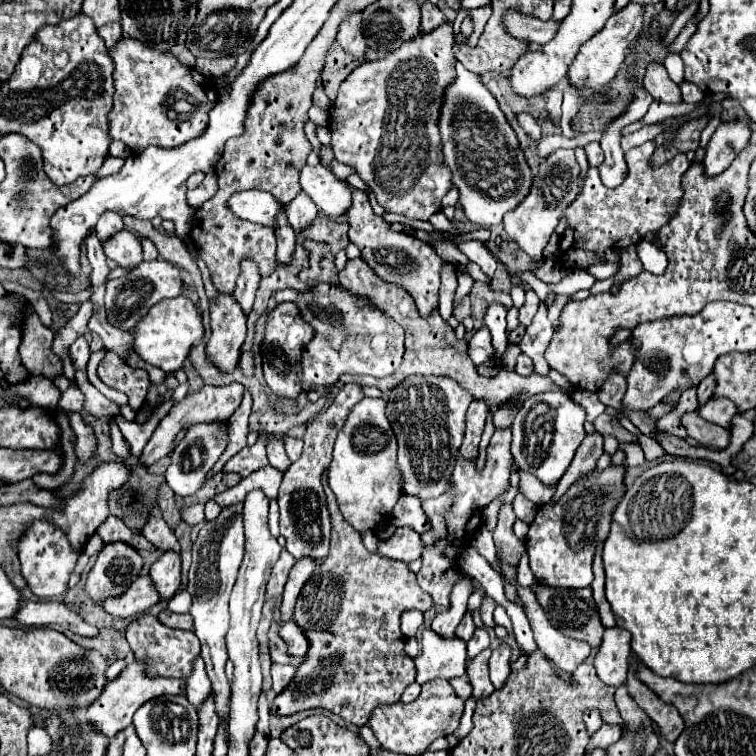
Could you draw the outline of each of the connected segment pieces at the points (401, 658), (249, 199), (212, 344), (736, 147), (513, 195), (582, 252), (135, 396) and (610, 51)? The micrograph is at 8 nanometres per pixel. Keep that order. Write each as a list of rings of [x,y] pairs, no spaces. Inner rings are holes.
[[[327,473],[323,475],[323,487],[327,493],[327,505],[331,511],[333,525],[341,525],[341,531],[333,531],[331,535],[331,551],[327,559],[319,565],[317,573],[313,573],[293,609],[293,621],[307,633],[309,637],[309,651],[305,661],[297,667],[291,683],[273,699],[271,715],[293,715],[305,709],[327,709],[339,715],[345,723],[363,727],[371,716],[371,711],[378,705],[388,702],[397,703],[403,689],[415,681],[415,663],[403,651],[405,639],[399,631],[399,617],[405,609],[419,609],[427,611],[433,607],[431,595],[427,595],[415,579],[415,573],[403,561],[383,559],[381,555],[369,553],[363,543],[359,531],[355,531],[341,515],[337,507],[337,499],[327,489]]]
[[[247,189],[247,191],[233,193],[227,201],[227,207],[239,219],[273,227],[275,211],[279,211],[279,207],[283,205],[271,193],[265,193],[259,189]]]
[[[217,291],[209,305],[213,333],[207,343],[207,355],[223,373],[233,373],[239,363],[241,345],[247,335],[247,315],[243,313],[235,297],[229,293]]]
[[[735,117],[735,119],[723,121],[715,129],[705,149],[707,153],[705,153],[703,165],[707,175],[723,173],[731,165],[735,155],[749,145],[749,139],[751,139],[751,127],[743,119]]]
[[[459,61],[455,69],[457,77],[451,85],[445,87],[443,105],[439,109],[443,163],[451,169],[453,185],[459,189],[459,203],[467,219],[475,225],[499,225],[503,221],[503,215],[517,209],[519,203],[527,197],[529,187],[517,187],[511,173],[497,171],[497,153],[505,151],[499,151],[499,143],[487,139],[487,135],[483,135],[483,129],[479,129],[479,121],[489,121],[481,117],[481,105],[499,105],[497,99],[489,93],[477,73],[471,73]]]
[[[647,141],[627,151],[625,161],[629,167],[629,177],[615,189],[607,189],[605,185],[601,185],[599,171],[593,167],[589,169],[581,193],[563,211],[567,229],[561,235],[561,261],[565,267],[575,265],[583,269],[591,263],[603,261],[605,249],[629,247],[631,243],[639,243],[649,231],[657,231],[673,219],[683,197],[681,177],[691,167],[691,163],[687,161],[685,153],[679,153],[661,167],[651,167],[653,151],[655,141]]]
[[[105,351],[105,357],[97,367],[97,375],[107,387],[123,391],[129,397],[129,407],[133,411],[141,409],[147,389],[151,385],[143,369],[131,369],[117,353]]]
[[[629,1],[627,7],[623,7],[621,11],[617,11],[615,15],[611,15],[605,23],[605,27],[593,35],[587,43],[583,43],[583,47],[579,49],[575,61],[569,67],[569,81],[579,87],[579,89],[605,89],[609,85],[609,81],[617,75],[617,71],[621,69],[625,57],[629,55],[629,47],[631,43],[637,39],[637,35],[643,29],[643,5]]]

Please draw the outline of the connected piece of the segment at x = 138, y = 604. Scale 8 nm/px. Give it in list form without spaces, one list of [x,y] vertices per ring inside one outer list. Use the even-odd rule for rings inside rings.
[[[137,577],[123,595],[103,599],[101,607],[117,617],[137,617],[155,603],[159,603],[159,593],[151,587],[151,579]]]

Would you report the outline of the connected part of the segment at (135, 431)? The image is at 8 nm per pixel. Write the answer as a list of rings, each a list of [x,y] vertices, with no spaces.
[[[121,413],[113,415],[113,419],[115,419],[117,427],[121,429],[123,437],[127,439],[127,443],[131,445],[131,453],[139,459],[141,453],[143,453],[143,447],[147,445],[149,435],[155,431],[155,427],[159,425],[159,419],[161,419],[161,417],[159,417],[159,413],[155,413],[145,425],[137,425],[137,423],[133,423],[133,421],[127,421]]]

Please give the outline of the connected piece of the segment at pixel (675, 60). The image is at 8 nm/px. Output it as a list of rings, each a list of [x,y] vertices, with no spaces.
[[[669,53],[663,61],[669,77],[675,81],[675,83],[681,83],[683,81],[683,59],[681,59],[681,53]]]

